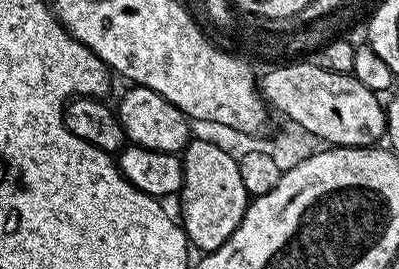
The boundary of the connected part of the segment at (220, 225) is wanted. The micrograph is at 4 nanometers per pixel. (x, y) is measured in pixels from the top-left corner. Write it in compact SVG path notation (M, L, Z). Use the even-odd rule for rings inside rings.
M194 139L186 146L181 159L184 183L180 194L182 200L180 224L186 231L189 244L195 250L219 249L242 222L248 204L248 194L240 180L240 167L235 154L221 149L214 141Z

